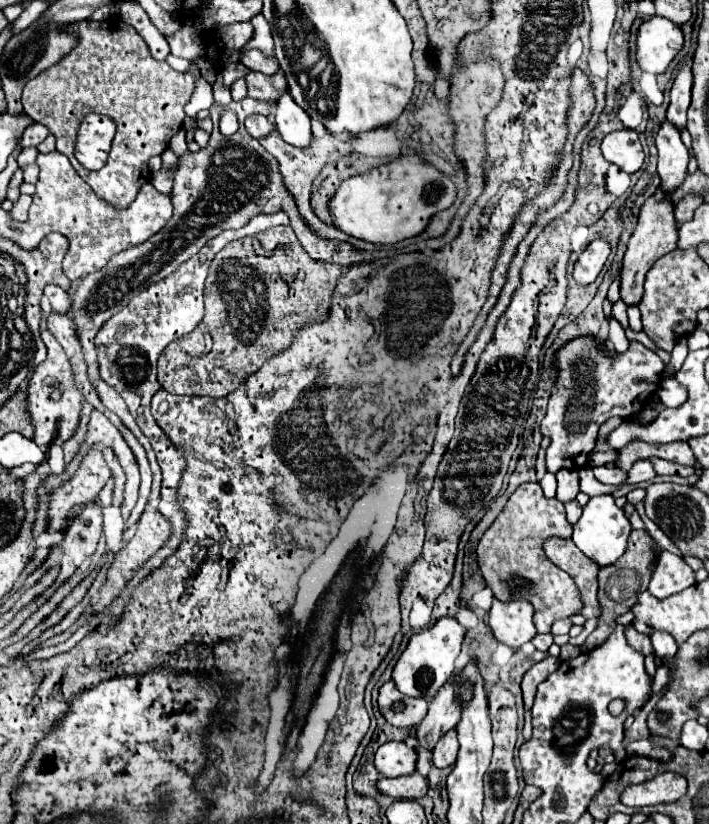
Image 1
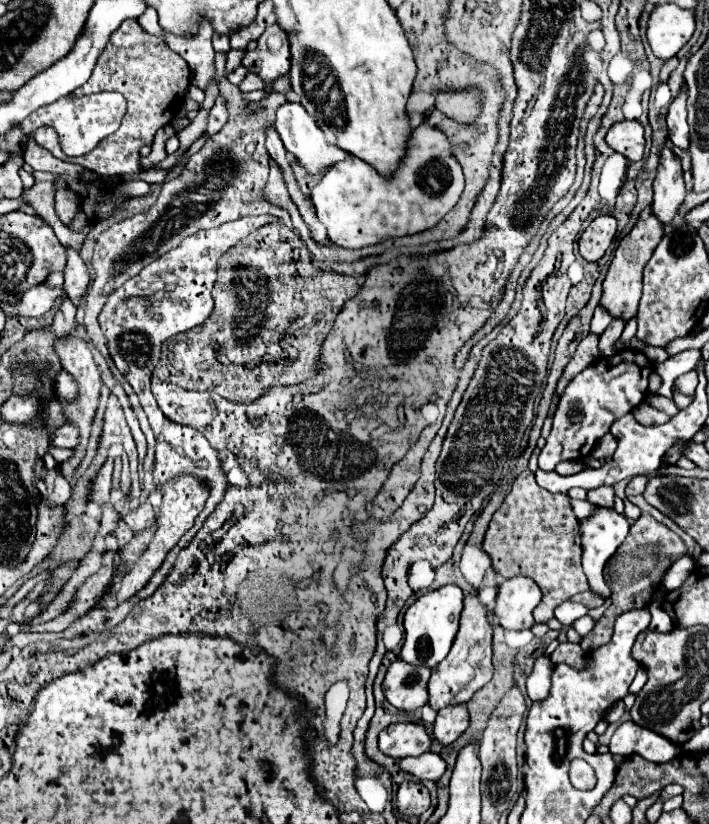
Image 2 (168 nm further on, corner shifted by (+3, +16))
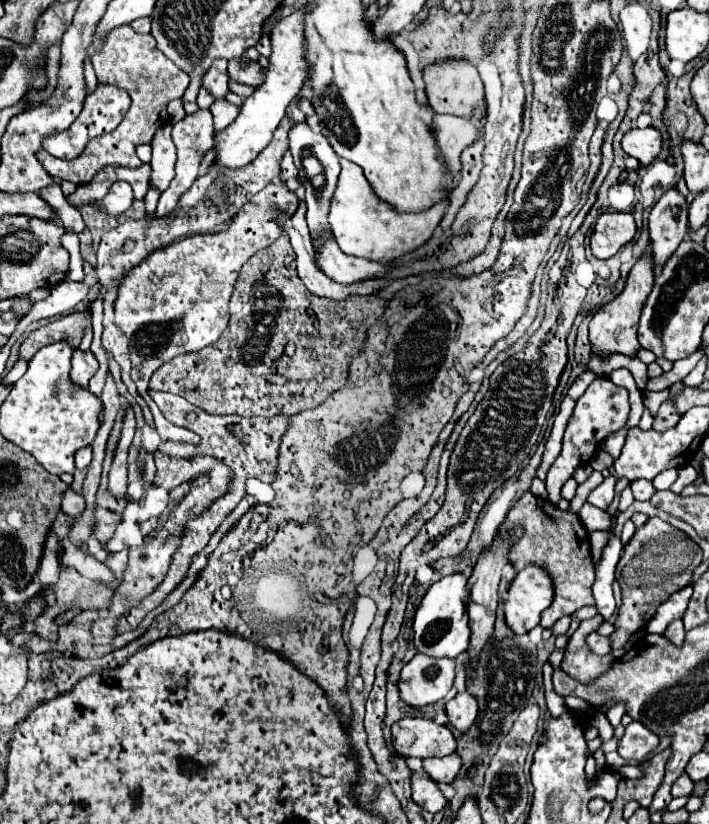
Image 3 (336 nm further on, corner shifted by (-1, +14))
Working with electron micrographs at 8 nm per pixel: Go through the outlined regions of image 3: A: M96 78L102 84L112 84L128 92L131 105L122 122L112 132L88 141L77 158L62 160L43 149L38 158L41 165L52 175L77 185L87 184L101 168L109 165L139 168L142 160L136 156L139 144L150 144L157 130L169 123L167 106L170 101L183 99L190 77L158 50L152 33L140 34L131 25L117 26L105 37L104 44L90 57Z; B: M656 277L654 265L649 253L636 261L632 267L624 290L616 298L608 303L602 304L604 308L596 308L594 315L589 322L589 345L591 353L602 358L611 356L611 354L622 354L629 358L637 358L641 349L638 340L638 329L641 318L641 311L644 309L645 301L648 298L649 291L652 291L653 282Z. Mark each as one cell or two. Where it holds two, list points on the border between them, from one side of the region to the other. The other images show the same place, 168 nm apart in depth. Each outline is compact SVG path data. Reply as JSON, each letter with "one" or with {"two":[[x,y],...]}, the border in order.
{"A":"one","B":"one"}

